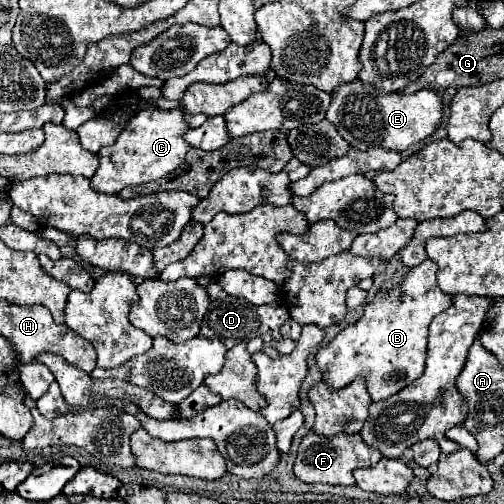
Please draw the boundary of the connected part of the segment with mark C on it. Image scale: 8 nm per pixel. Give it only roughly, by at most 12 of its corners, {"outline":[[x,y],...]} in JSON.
{"outline":[[142,110],[98,152],[92,188],[118,194],[184,162],[182,110]]}

